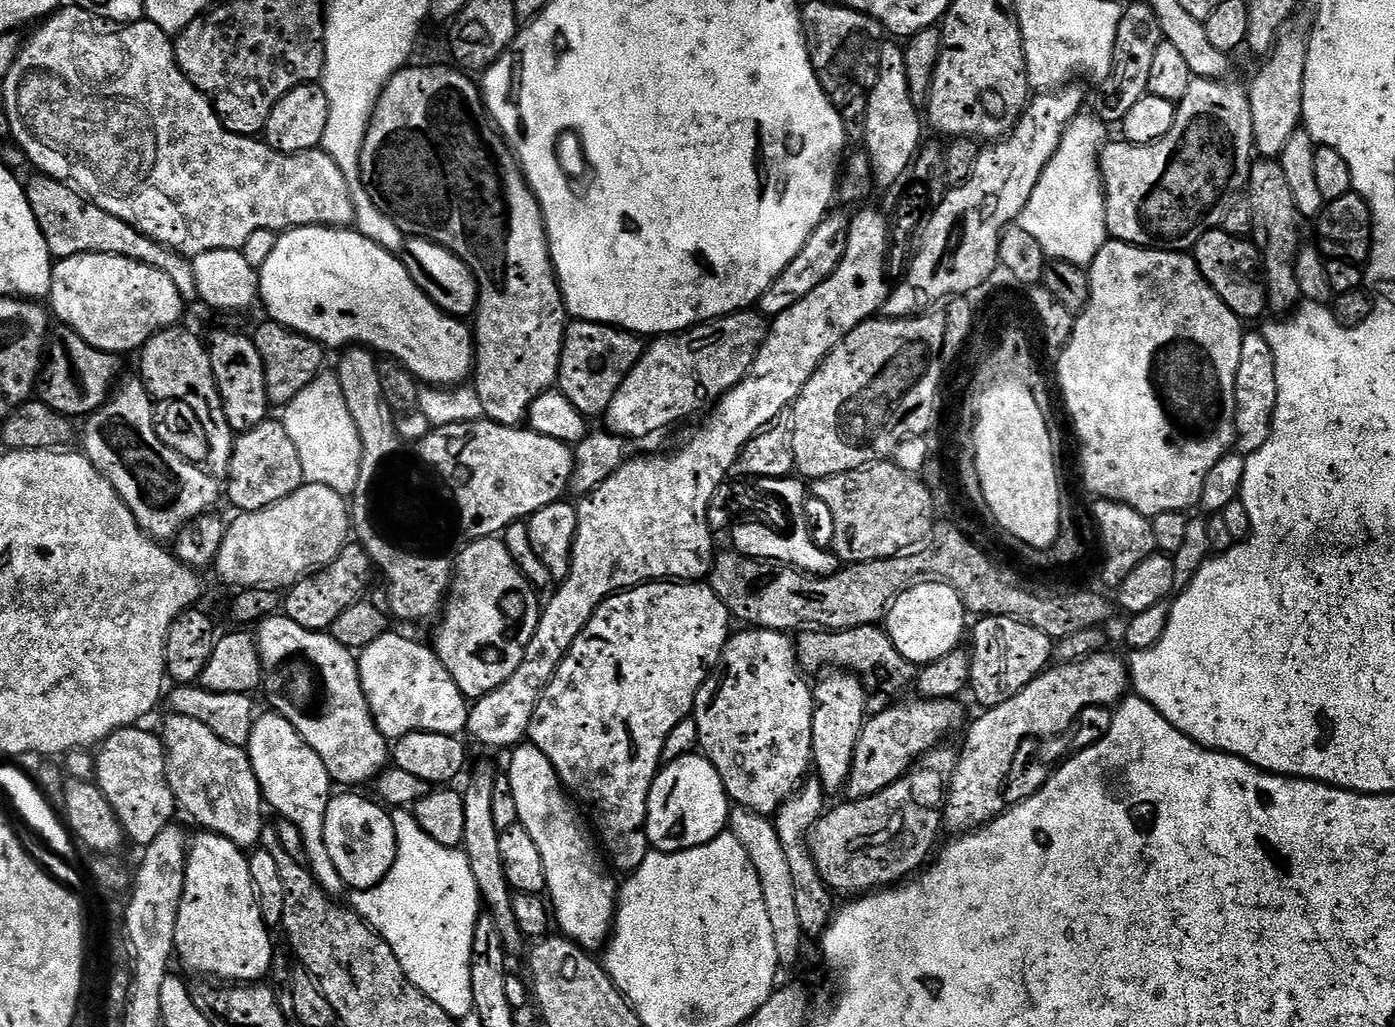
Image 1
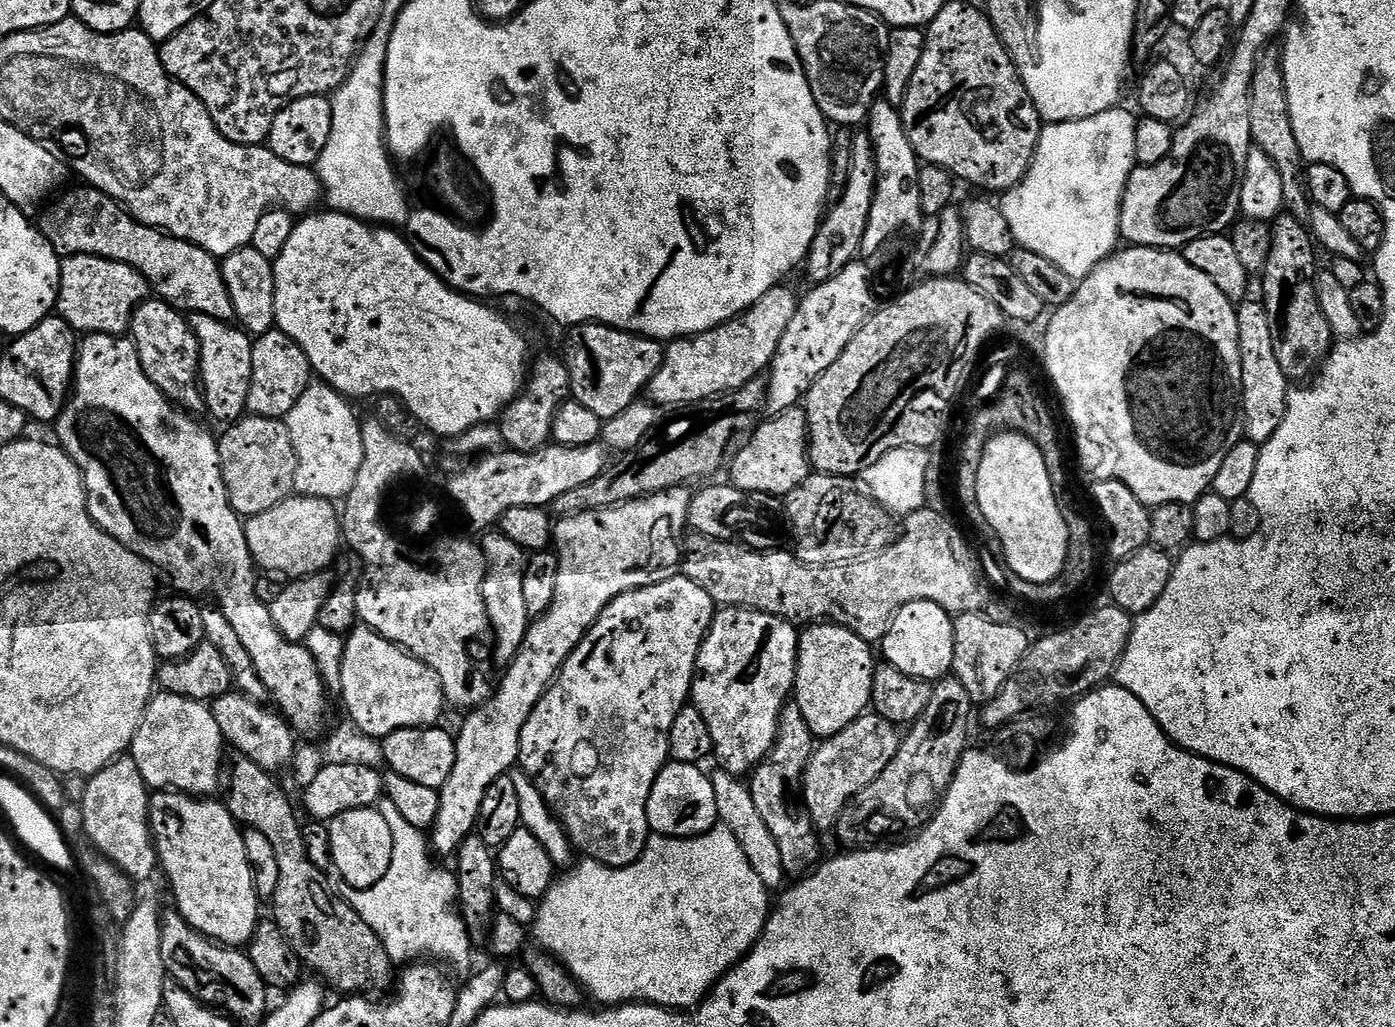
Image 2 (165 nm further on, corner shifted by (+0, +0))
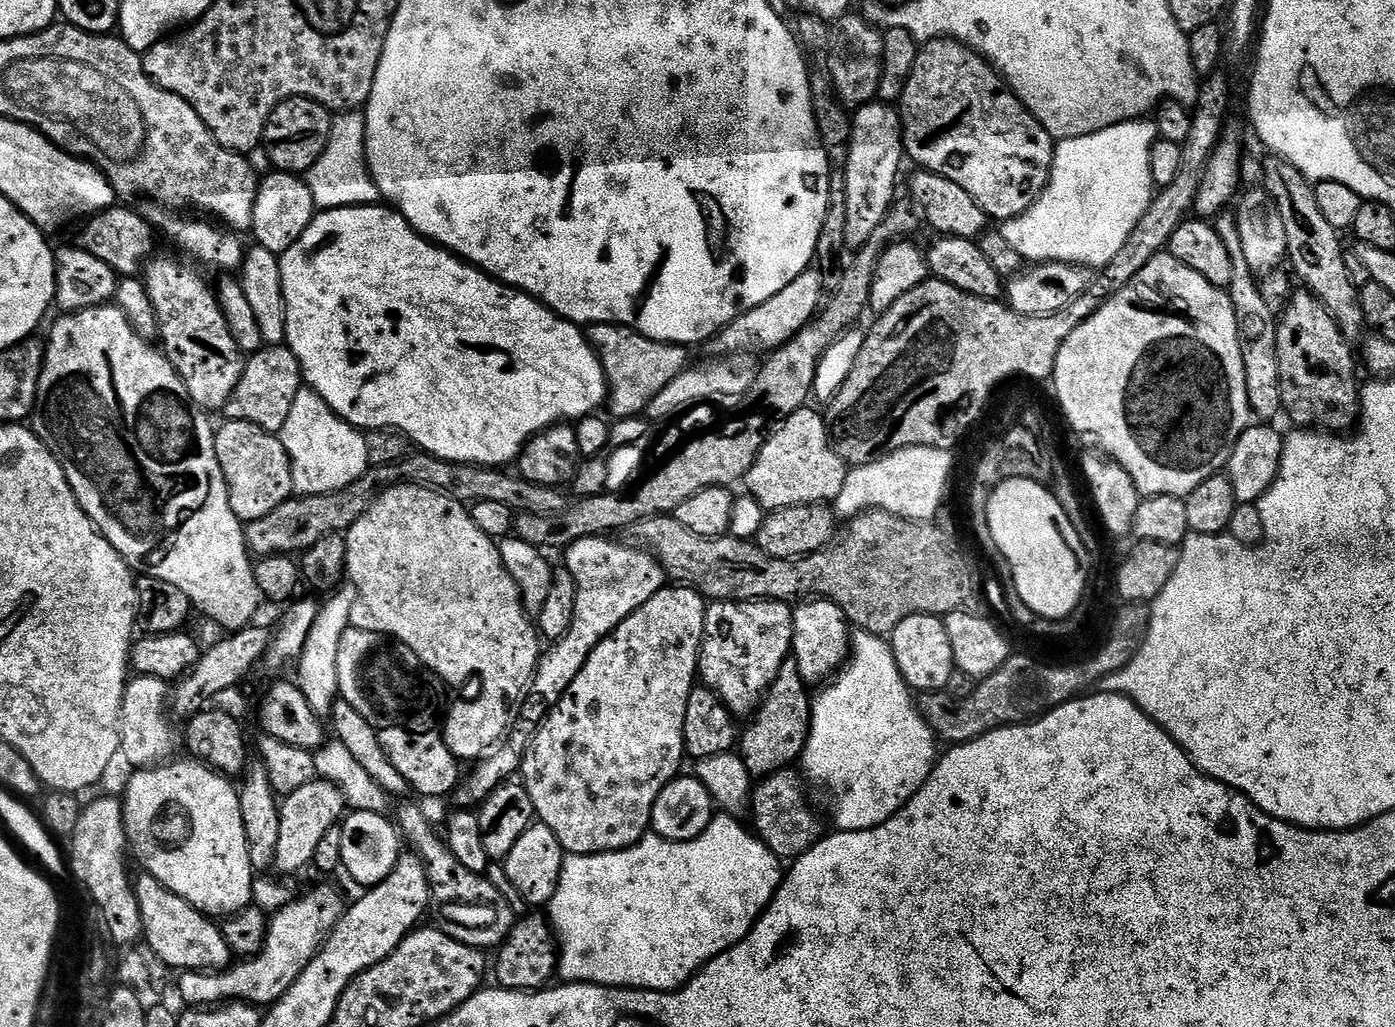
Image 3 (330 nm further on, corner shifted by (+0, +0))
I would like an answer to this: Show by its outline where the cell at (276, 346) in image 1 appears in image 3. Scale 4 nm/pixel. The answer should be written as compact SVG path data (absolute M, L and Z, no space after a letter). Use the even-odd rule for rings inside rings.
M284 344L266 346L261 352L256 352L244 360L244 369L238 378L238 386L234 386L234 394L224 403L222 416L224 420L237 420L238 422L254 422L254 426L262 426L262 430L277 434L286 426L286 418L294 407L294 398L298 398L302 387L302 373L300 363L292 349Z

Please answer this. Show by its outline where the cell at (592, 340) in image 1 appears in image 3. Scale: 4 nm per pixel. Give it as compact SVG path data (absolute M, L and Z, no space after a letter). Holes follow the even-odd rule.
M589 324L586 328L588 343L592 345L592 349L596 351L596 356L600 360L600 364L604 367L604 379L608 381L608 395L606 397L606 408L613 412L616 418L623 417L639 417L641 413L647 409L650 402L654 402L654 398L658 398L658 394L662 394L662 390L666 390L666 386L670 386L670 382L674 382L674 378L678 378L678 374L682 374L684 369L689 367L688 360L689 349L682 344L667 344L666 342L658 342L646 338L640 332L634 331L632 328L627 328L624 324Z

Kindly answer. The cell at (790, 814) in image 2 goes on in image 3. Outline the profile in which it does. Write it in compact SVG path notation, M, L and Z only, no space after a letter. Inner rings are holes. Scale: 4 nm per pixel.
M791 658L782 662L778 674L768 691L764 693L748 724L743 725L738 736L738 754L746 770L754 778L771 776L772 773L787 769L799 761L808 741L808 730L812 725L812 700L809 685L798 670L798 662Z

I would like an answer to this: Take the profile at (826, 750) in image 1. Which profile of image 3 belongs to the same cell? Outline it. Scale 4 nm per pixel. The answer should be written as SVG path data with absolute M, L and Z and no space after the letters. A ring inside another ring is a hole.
M808 598L792 608L792 650L790 656L791 659L798 662L798 670L805 682L827 681L843 665L849 651L850 625L844 618L844 612L837 604L829 600Z

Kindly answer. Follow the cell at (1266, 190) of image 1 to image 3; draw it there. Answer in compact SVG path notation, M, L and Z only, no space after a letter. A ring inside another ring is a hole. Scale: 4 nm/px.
M1307 290L1293 291L1283 312L1279 313L1276 326L1278 334L1278 366L1284 399L1283 415L1293 420L1300 430L1315 430L1329 434L1344 434L1357 423L1360 414L1360 388L1356 384L1358 360L1352 357L1353 345L1338 330L1334 318L1322 306L1316 295Z

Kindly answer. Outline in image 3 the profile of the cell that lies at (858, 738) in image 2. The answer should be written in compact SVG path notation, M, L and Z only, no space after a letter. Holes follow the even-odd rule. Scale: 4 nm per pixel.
M781 770L763 777L753 787L750 795L753 824L751 827L755 835L759 836L761 842L784 862L795 861L822 839L820 820L808 809L808 804L804 801L804 792L800 789L801 777L793 772Z

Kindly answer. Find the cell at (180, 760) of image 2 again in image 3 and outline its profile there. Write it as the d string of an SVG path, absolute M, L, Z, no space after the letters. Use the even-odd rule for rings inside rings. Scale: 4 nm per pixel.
M136 676L129 679L124 688L120 711L120 752L133 764L133 769L150 768L177 755L178 732L172 729L173 721L166 711L169 700L169 685L156 676Z

